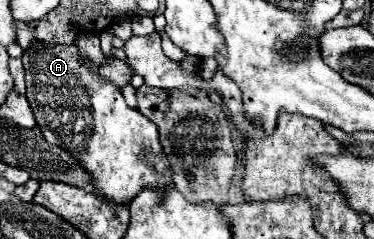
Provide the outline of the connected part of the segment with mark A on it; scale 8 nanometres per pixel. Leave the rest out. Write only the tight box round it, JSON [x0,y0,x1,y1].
[21,40,173,204]

